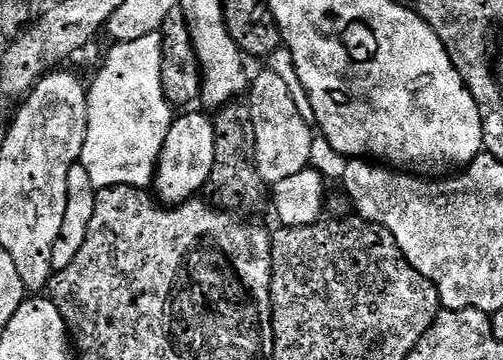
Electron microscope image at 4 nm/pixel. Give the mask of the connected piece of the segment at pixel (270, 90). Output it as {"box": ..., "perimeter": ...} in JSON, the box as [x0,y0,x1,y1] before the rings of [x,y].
{"box":[249,68,312,184],"perimeter":[[[271,68],[271,70],[263,70],[260,74],[256,73],[254,75],[253,81],[249,87],[249,109],[251,112],[251,123],[253,124],[253,136],[255,137],[255,167],[257,172],[261,176],[261,180],[268,184],[274,184],[280,182],[281,180],[286,180],[288,176],[297,176],[297,172],[308,169],[312,165],[311,162],[311,130],[312,127],[309,125],[308,119],[305,117],[303,119],[303,114],[299,111],[299,106],[297,103],[297,96],[293,92],[289,92],[289,84],[285,84],[285,80],[281,80],[278,69]]]}

